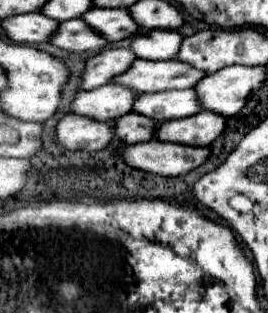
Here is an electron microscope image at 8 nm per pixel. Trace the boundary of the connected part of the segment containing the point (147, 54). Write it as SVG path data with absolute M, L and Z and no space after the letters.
M153 29L149 33L137 35L133 39L133 53L141 59L161 61L161 59L175 59L183 43L183 35L177 31L167 29Z

